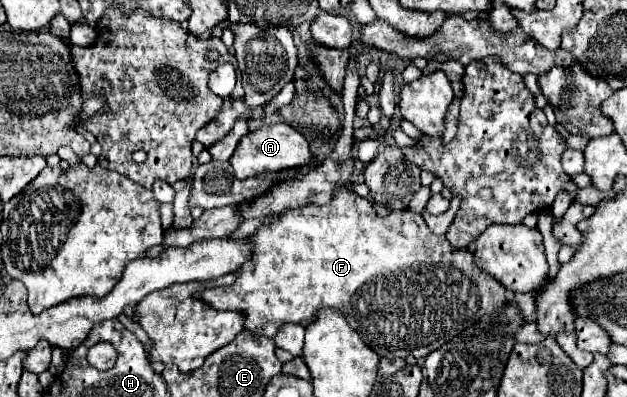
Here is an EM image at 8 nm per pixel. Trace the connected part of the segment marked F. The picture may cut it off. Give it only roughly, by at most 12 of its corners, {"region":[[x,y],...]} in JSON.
{"region":[[336,188],[250,236],[216,310],[274,338],[338,308],[426,358],[508,302],[422,216]]}

